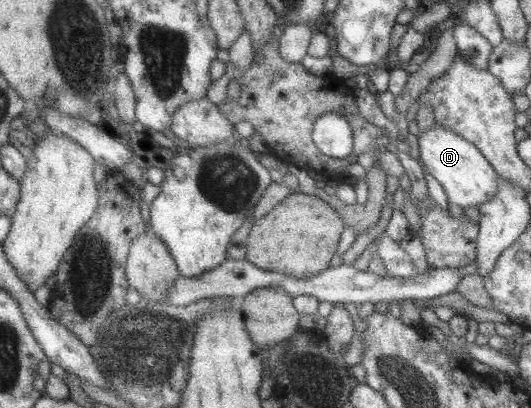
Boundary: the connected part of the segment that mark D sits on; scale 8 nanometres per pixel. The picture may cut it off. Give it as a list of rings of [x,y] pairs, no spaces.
[[[432,126],[418,134],[419,160],[427,173],[442,186],[449,205],[458,205],[462,209],[473,206],[478,209],[480,203],[487,202],[496,194],[498,178],[488,160],[472,143],[460,138],[444,126]]]

